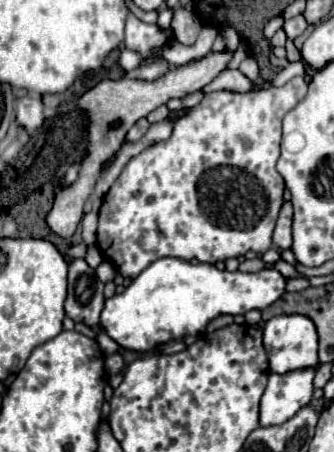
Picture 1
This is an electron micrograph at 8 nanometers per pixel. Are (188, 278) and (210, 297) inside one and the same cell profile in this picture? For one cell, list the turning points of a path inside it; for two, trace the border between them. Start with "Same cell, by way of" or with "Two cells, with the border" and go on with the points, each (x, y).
Same cell, by way of (202, 286)

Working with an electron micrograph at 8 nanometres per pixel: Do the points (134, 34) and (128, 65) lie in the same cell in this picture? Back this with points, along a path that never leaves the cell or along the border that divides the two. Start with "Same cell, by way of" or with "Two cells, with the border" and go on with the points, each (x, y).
Two cells, with the border (125, 48), (127, 48), (128, 50), (139, 52), (141, 53), (141, 55), (147, 57)

